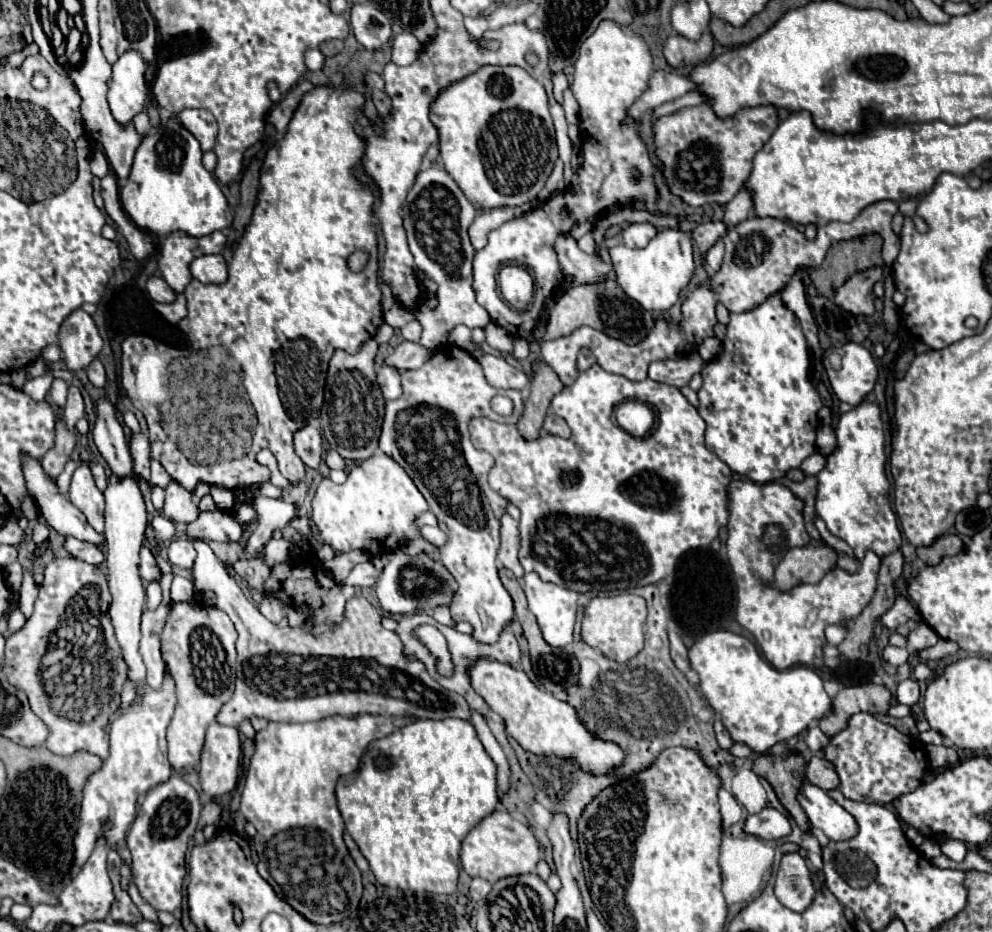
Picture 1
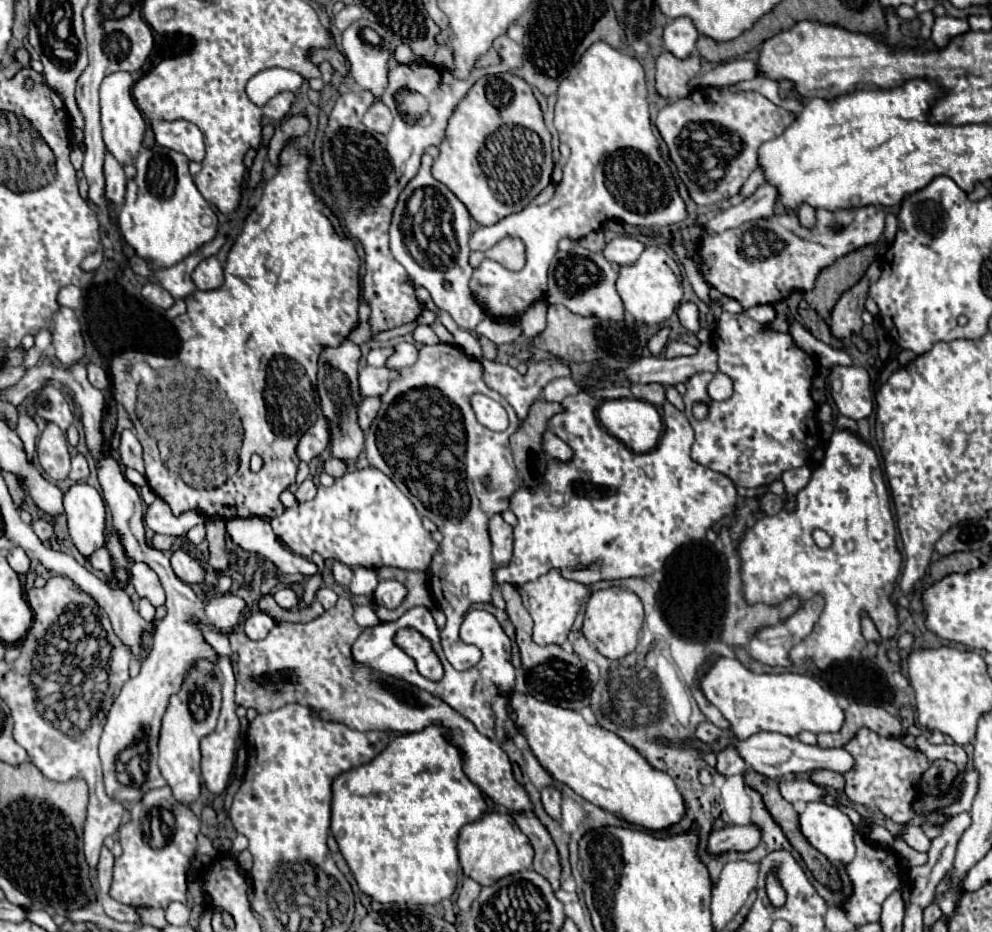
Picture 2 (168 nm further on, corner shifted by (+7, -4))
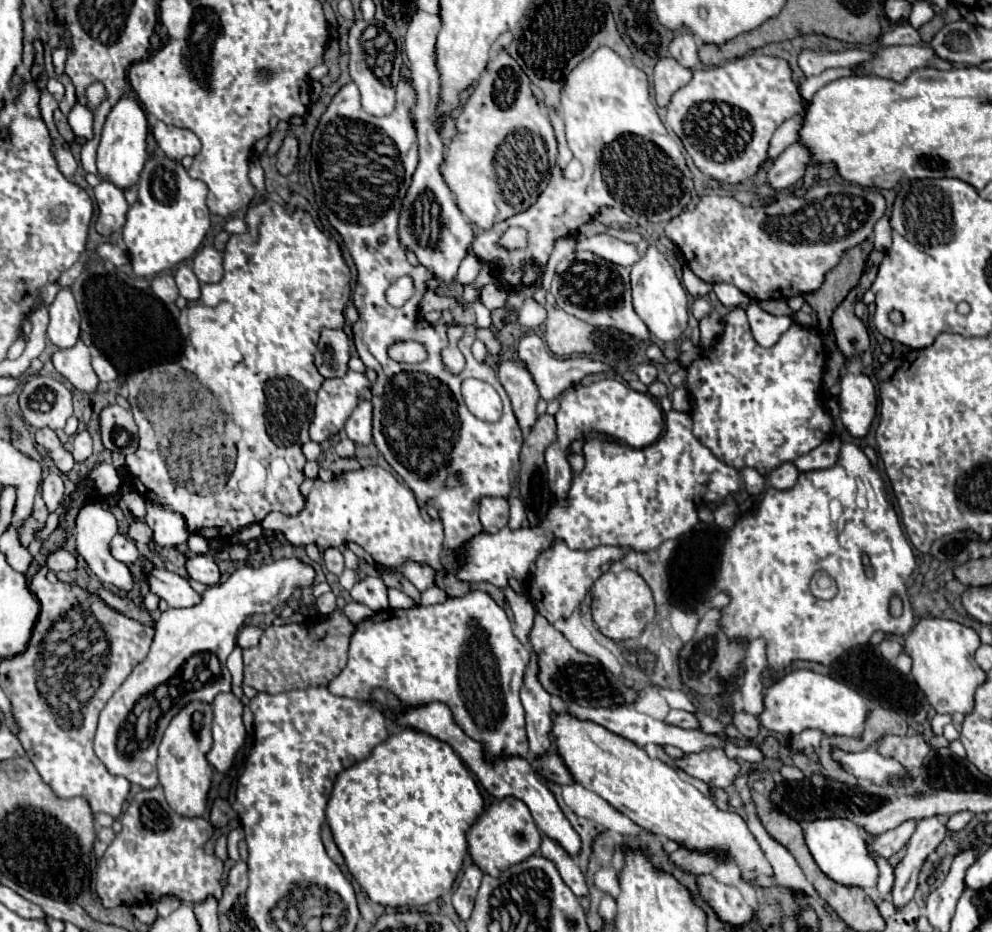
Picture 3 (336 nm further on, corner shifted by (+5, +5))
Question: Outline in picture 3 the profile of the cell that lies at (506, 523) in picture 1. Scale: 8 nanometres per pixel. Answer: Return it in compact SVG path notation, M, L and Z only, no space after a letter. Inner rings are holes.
M484 497L480 501L480 521L486 533L498 533L508 521L508 503L502 497Z

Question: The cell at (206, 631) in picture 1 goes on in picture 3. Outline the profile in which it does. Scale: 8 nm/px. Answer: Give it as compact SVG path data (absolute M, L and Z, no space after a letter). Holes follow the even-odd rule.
M190 701L182 711L170 721L164 731L158 749L158 773L160 785L164 787L168 805L186 817L202 815L206 809L206 797L212 779L212 767L206 761L206 753L212 747L212 705L202 701Z

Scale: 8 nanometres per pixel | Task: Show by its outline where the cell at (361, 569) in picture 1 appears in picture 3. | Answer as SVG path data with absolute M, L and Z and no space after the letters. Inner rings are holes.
M334 547L326 549L324 551L324 565L326 565L326 569L330 573L342 575L342 571L344 571L344 557L342 557L342 553L338 549L334 549Z

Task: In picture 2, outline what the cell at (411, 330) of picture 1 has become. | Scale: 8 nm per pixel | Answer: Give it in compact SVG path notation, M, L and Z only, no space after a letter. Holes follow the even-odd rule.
M422 324L414 330L414 340L418 344L438 344L440 342L440 338L432 332L432 328L430 326L422 326Z

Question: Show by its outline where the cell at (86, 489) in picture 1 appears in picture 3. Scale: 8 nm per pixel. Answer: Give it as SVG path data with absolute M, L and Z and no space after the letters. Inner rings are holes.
M92 499L86 505L82 505L82 509L80 509L78 517L76 517L76 529L74 529L78 555L84 557L90 571L96 573L102 583L112 583L112 585L116 585L116 587L120 587L124 591L130 591L132 589L132 573L130 573L130 569L124 563L114 561L114 557L108 551L108 543L116 533L118 533L116 517L110 513L110 509L108 509L108 505L104 501Z

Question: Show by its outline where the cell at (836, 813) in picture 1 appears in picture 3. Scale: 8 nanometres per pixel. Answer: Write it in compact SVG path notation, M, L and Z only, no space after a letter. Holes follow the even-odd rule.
M830 817L830 819L816 819L814 823L808 823L804 829L806 845L816 861L816 865L834 881L844 885L858 885L862 889L876 887L878 881L878 867L870 859L866 841L862 837L862 829L856 823L850 823L850 819L842 817Z

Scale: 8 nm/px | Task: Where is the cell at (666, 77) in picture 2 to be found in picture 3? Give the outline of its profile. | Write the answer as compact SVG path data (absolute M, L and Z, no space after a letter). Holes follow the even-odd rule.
M664 57L654 67L654 93L660 107L666 107L670 103L670 97L690 83L692 73L688 67L682 67L674 57Z

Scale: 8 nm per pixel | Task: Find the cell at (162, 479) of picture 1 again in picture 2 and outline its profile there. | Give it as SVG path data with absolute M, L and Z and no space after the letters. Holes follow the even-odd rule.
M122 430L120 434L120 462L124 466L136 468L140 474L144 474L144 462L142 462L142 448L132 430Z

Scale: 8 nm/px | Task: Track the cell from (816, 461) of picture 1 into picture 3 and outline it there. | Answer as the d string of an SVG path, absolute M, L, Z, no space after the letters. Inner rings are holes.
M782 463L770 473L768 483L776 489L790 489L796 483L796 479L798 479L798 469L794 467L794 463Z

